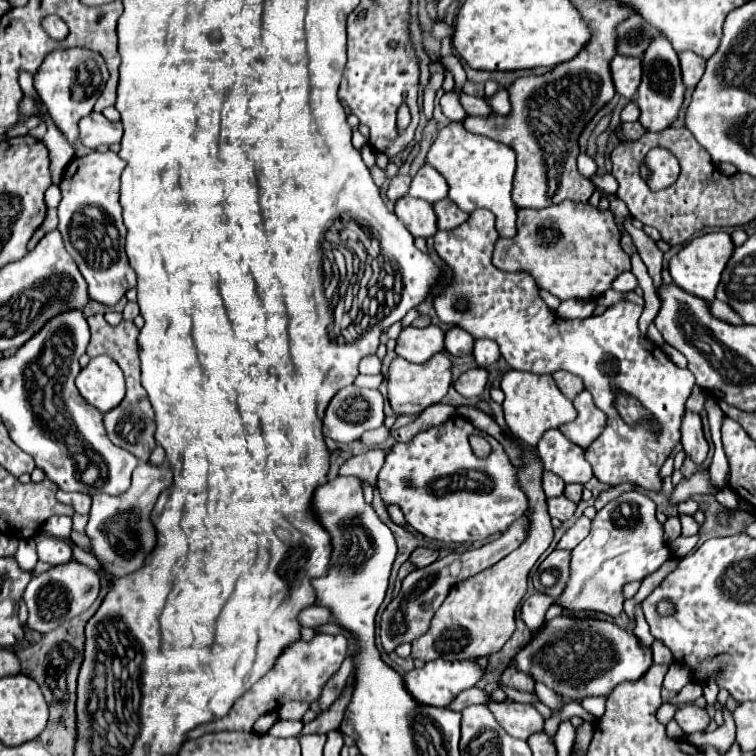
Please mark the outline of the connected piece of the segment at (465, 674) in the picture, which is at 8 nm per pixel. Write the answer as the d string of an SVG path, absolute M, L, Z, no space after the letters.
M434 659L428 661L422 669L406 673L404 681L416 701L422 701L424 705L446 707L450 697L456 697L456 693L474 687L488 671L492 669L480 667L476 661Z

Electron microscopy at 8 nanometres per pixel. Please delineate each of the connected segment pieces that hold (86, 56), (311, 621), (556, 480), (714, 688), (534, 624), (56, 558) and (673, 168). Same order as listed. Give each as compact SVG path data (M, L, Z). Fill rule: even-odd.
M58 49L46 57L42 63L42 69L38 69L34 77L34 87L40 93L48 115L52 117L54 125L62 131L62 135L68 139L70 145L78 139L78 119L82 119L86 113L92 111L96 99L100 97L104 85L106 85L106 65L104 59L90 51L90 49Z
M306 607L298 613L298 621L302 627L316 627L330 621L330 613L322 607Z
M544 473L542 475L542 489L544 489L546 497L558 497L558 495L562 495L564 485L566 483L562 483L560 477L554 477L554 473Z
M711 678L705 684L702 685L703 687L703 696L706 699L707 704L714 705L717 701L717 695L719 692L719 687L716 684L714 678Z
M534 593L522 603L522 619L530 631L536 631L544 623L544 615L552 603L554 599L546 593Z
M36 537L36 545L38 545L38 559L48 565L60 565L72 559L72 549L58 539Z
M656 147L646 155L644 161L646 161L646 169L648 169L646 183L652 191L666 189L678 179L680 165L678 165L678 159L670 151Z

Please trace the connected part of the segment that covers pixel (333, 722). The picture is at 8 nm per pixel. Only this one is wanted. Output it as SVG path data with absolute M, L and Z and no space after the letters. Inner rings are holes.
M352 675L348 679L348 687L346 687L344 695L342 695L328 711L322 711L314 721L306 723L300 734L328 733L328 731L332 731L332 729L338 729L338 725L340 725L340 721L342 721L342 715L344 715L344 709L346 709L348 701L350 701L350 693L352 693Z

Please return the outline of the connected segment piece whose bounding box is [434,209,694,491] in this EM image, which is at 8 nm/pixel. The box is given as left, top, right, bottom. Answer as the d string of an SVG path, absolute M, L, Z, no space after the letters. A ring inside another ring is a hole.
M476 209L470 217L452 231L436 231L434 235L434 249L444 259L446 265L454 269L454 283L452 287L444 289L436 299L434 307L442 323L452 323L466 329L474 339L492 339L498 343L502 357L510 363L512 369L530 371L530 373L554 373L558 369L566 369L578 375L584 381L584 389L592 395L594 405L606 413L608 423L602 435L586 449L586 459L594 469L594 477L598 477L604 485L618 485L624 481L632 481L644 489L660 489L658 469L664 459L672 453L674 445L680 441L680 425L686 413L684 403L692 393L694 375L688 369L678 369L664 353L658 353L658 347L640 337L638 331L638 317L642 307L630 301L620 301L610 305L602 315L592 315L588 319L560 319L554 311L550 311L544 301L538 297L538 285L532 281L528 273L506 273L492 265L492 249L499 238L495 228L494 213L488 209ZM466 303L464 311L458 311L456 305ZM610 387L618 387L628 395L636 397L640 405L650 411L650 419L642 419L636 425L628 425L612 407Z

